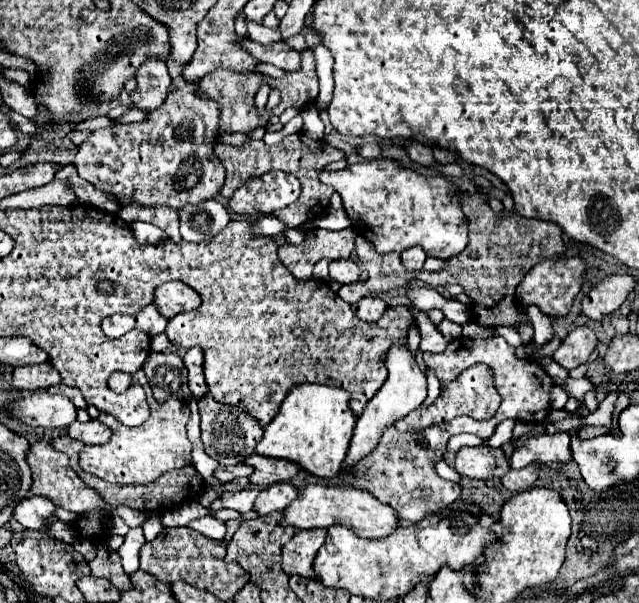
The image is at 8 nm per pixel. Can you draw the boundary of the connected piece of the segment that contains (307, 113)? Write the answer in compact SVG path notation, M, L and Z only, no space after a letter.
M308 105L308 109L302 109L300 115L304 117L304 135L308 135L310 139L324 139L324 123L320 119L320 113L314 105Z

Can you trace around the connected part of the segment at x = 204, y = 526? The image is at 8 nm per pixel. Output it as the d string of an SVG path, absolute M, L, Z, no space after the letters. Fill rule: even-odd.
M212 515L194 519L194 521L188 523L188 527L194 529L194 531L198 531L198 533L202 533L202 535L206 535L206 537L210 537L210 539L224 539L224 535L226 535L224 521L218 521Z

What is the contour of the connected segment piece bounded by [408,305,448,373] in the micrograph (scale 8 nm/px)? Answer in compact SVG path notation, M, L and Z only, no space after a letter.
M409 305L408 309L412 312L418 327L420 327L420 351L417 352L415 359L419 367L426 373L426 365L423 361L423 355L426 351L430 353L440 353L446 349L448 341L444 339L444 335L434 327L434 323L426 317L426 313L419 311L413 305Z

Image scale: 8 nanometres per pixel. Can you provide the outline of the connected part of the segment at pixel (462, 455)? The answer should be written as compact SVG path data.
M460 447L456 453L454 469L462 477L490 479L490 477L502 477L506 471L510 471L510 463L506 461L502 449Z

